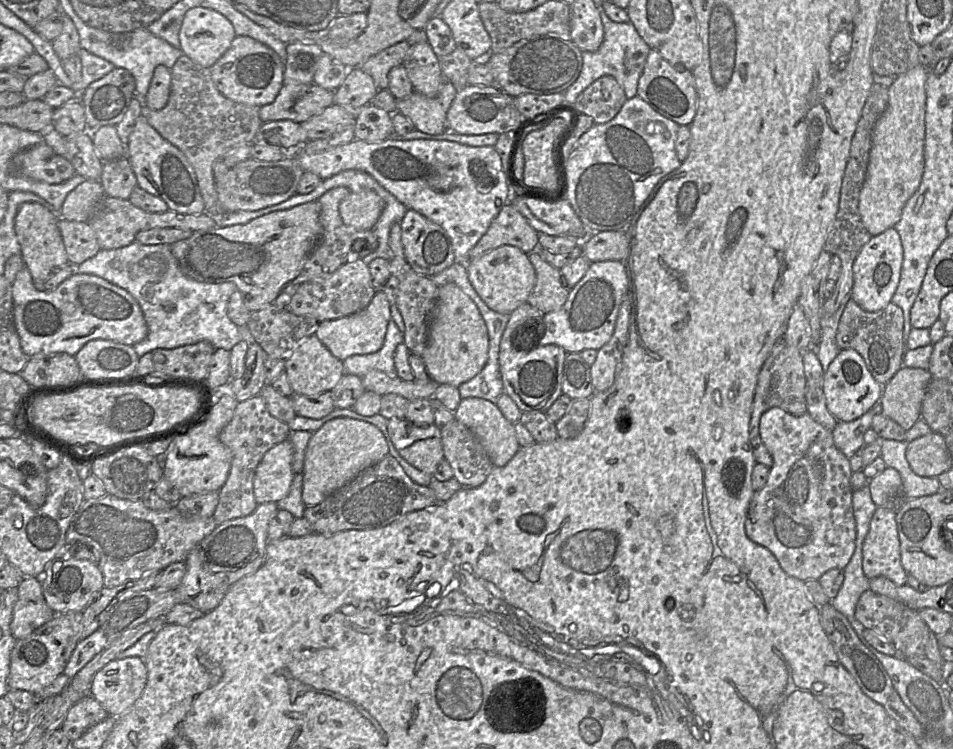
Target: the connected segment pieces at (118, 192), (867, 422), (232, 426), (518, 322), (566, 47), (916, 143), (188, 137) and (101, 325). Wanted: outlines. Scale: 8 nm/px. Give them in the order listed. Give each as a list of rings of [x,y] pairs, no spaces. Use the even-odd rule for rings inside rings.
[[[125,156],[103,162],[100,183],[108,197],[129,200],[137,180],[129,159]]]
[[[880,402],[859,418],[850,422],[838,421],[832,431],[835,446],[850,459],[857,450],[864,447],[864,433],[871,427],[875,414],[881,412]]]
[[[260,394],[237,404],[230,422],[219,435],[220,441],[231,452],[231,467],[224,485],[219,490],[219,501],[213,513],[217,525],[252,514],[258,503],[254,495],[254,477],[264,454],[276,444],[288,439],[291,430],[286,422],[275,418],[267,409]]]
[[[524,303],[509,315],[499,351],[499,368],[504,393],[516,403],[522,412],[546,412],[562,394],[562,373],[567,352],[556,345],[534,347],[543,330],[543,324],[539,320],[544,314],[539,309]]]
[[[559,34],[523,39],[500,52],[489,53],[483,61],[491,70],[496,86],[511,97],[564,93],[576,81],[582,69],[581,51],[569,36]]]
[[[920,63],[898,75],[888,87],[888,106],[875,123],[866,178],[859,198],[862,222],[872,236],[896,225],[906,202],[920,186],[925,167],[927,76],[927,67]]]
[[[184,54],[171,69],[170,96],[166,106],[161,110],[152,110],[142,105],[141,115],[165,140],[177,147],[193,167],[203,197],[205,212],[212,217],[232,213],[224,212],[219,204],[213,176],[213,165],[228,150],[245,144],[253,144],[254,137],[263,124],[259,118],[258,109],[226,98],[215,87],[210,69],[196,64]]]
[[[25,266],[17,273],[12,284],[14,324],[21,348],[29,357],[52,353],[75,356],[87,342],[95,339],[112,340],[133,346],[147,336],[147,324],[136,299],[125,289],[99,276],[74,272],[52,292],[36,290],[33,281],[29,269]]]

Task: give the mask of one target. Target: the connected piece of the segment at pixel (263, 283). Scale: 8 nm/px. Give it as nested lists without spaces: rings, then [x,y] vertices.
[[[313,201],[263,215],[246,224],[195,231],[189,238],[171,244],[170,249],[185,276],[206,283],[233,282],[242,293],[246,307],[255,312],[269,306],[302,271],[323,232],[319,215],[320,205]]]

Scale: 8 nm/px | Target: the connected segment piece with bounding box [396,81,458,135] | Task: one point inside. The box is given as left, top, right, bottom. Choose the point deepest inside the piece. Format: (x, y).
(428, 115)

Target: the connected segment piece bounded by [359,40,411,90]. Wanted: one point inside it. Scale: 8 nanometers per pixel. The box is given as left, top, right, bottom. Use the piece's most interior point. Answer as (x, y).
(378, 66)

